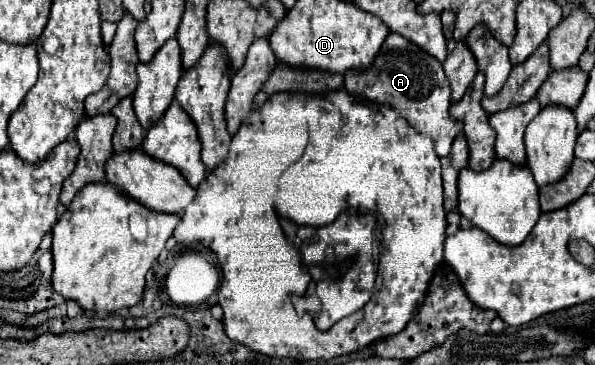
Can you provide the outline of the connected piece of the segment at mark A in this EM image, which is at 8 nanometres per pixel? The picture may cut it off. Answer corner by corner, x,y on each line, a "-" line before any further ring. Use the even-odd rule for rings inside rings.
388,34
374,64
364,72
346,72
344,88
350,94
360,94
372,102
386,104
408,120
408,124
434,140
436,154
448,156
454,138
462,132
462,122
450,118
450,84
442,70
442,64
428,56
424,50
402,38
400,34

